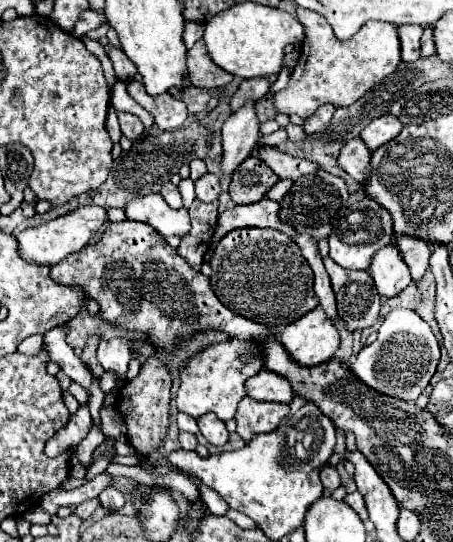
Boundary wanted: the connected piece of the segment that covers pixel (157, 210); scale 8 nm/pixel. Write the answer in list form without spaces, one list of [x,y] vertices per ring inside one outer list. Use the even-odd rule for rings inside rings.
[[[146,194],[124,208],[126,216],[136,222],[150,224],[162,236],[184,236],[190,232],[190,216],[186,208],[174,210],[160,194]]]

